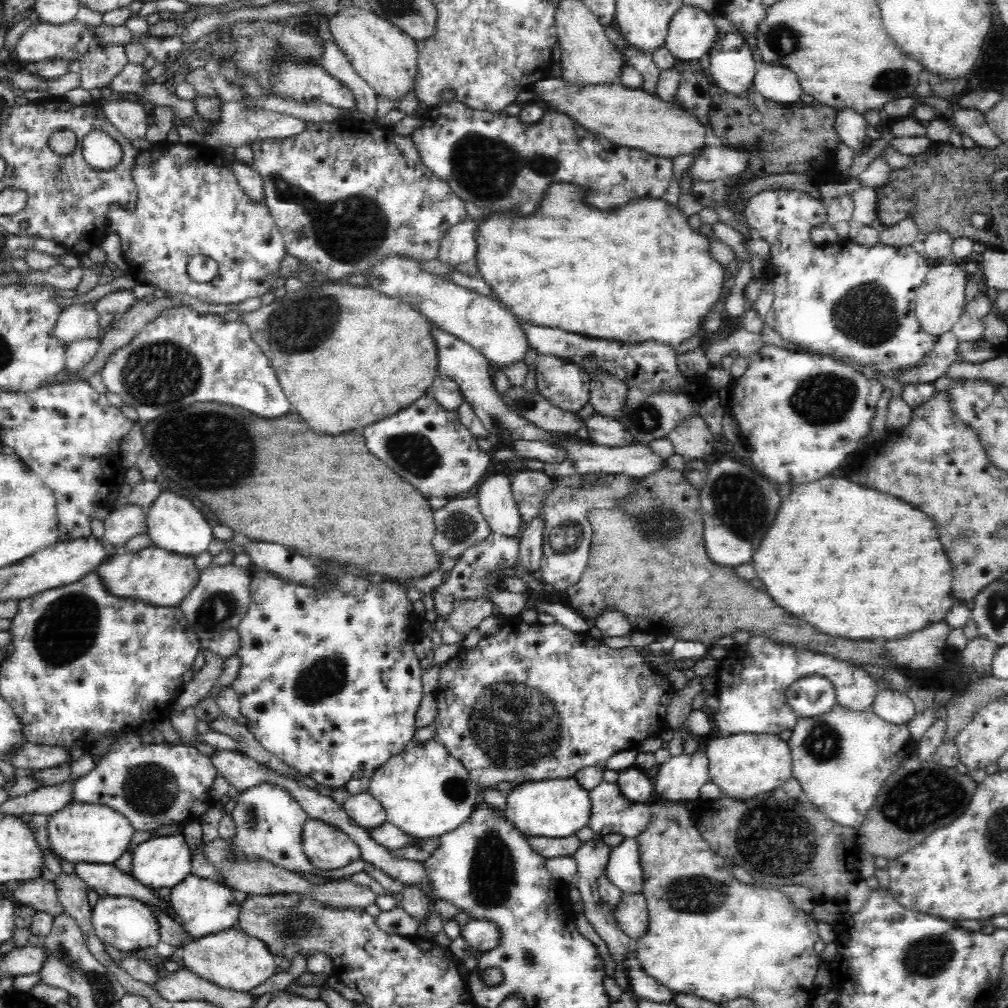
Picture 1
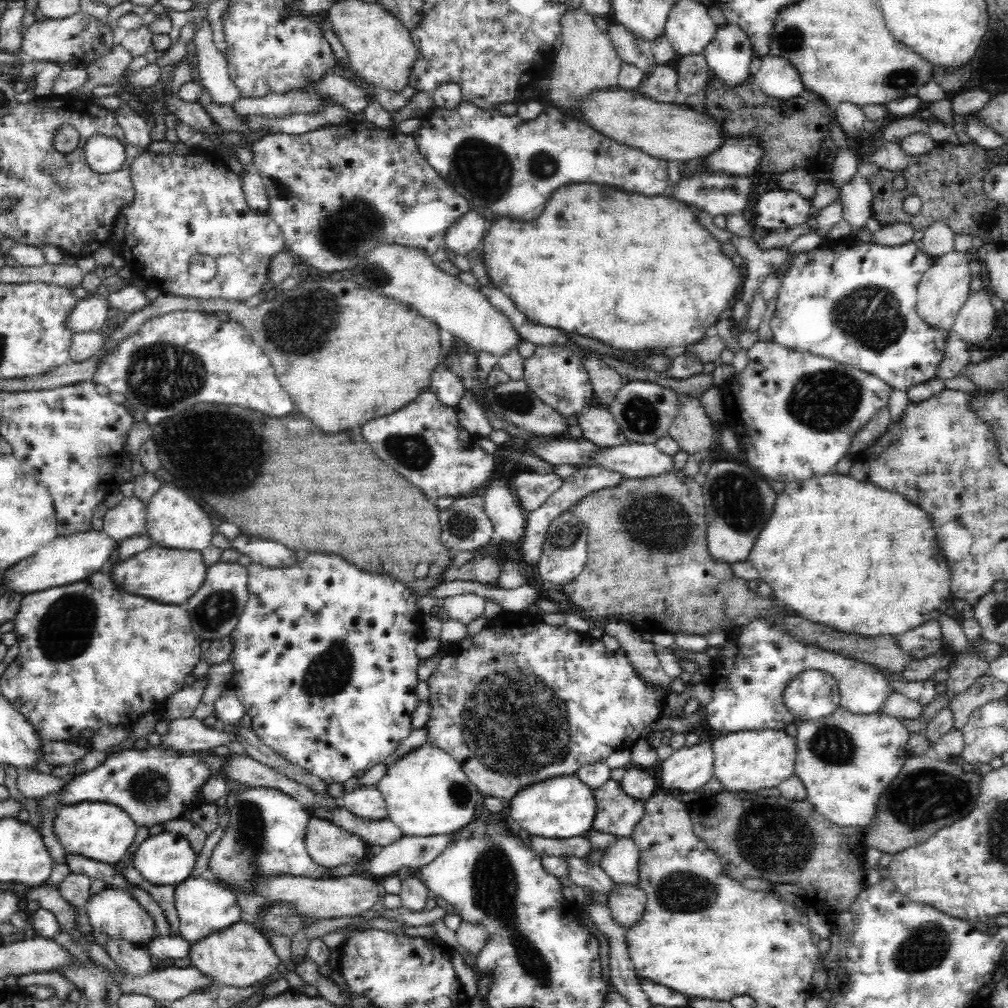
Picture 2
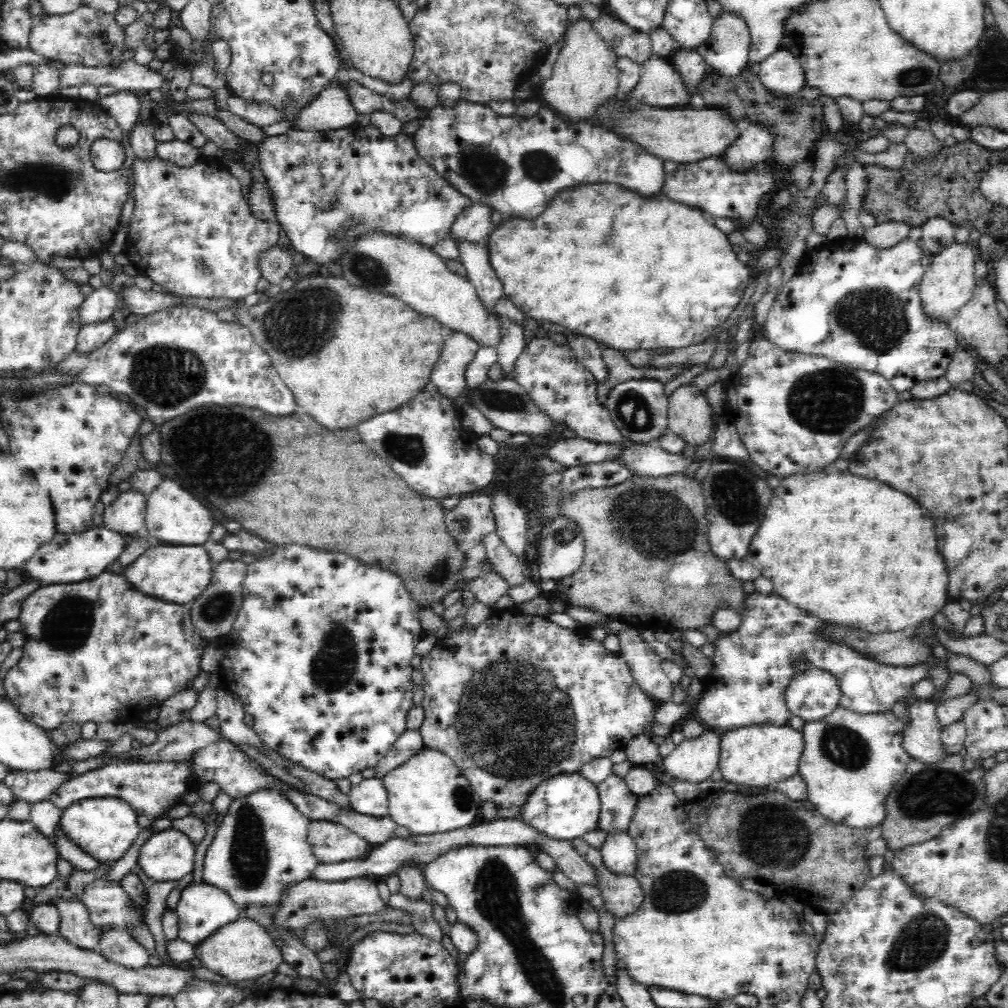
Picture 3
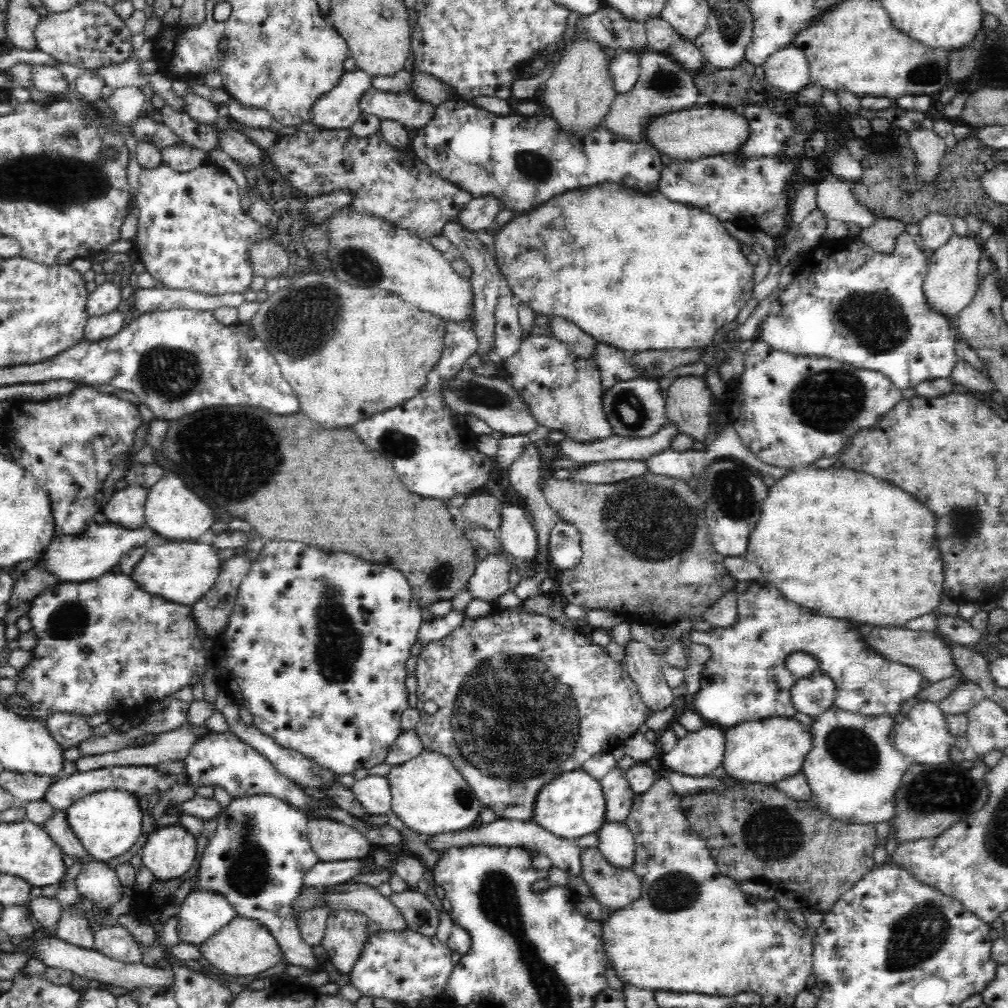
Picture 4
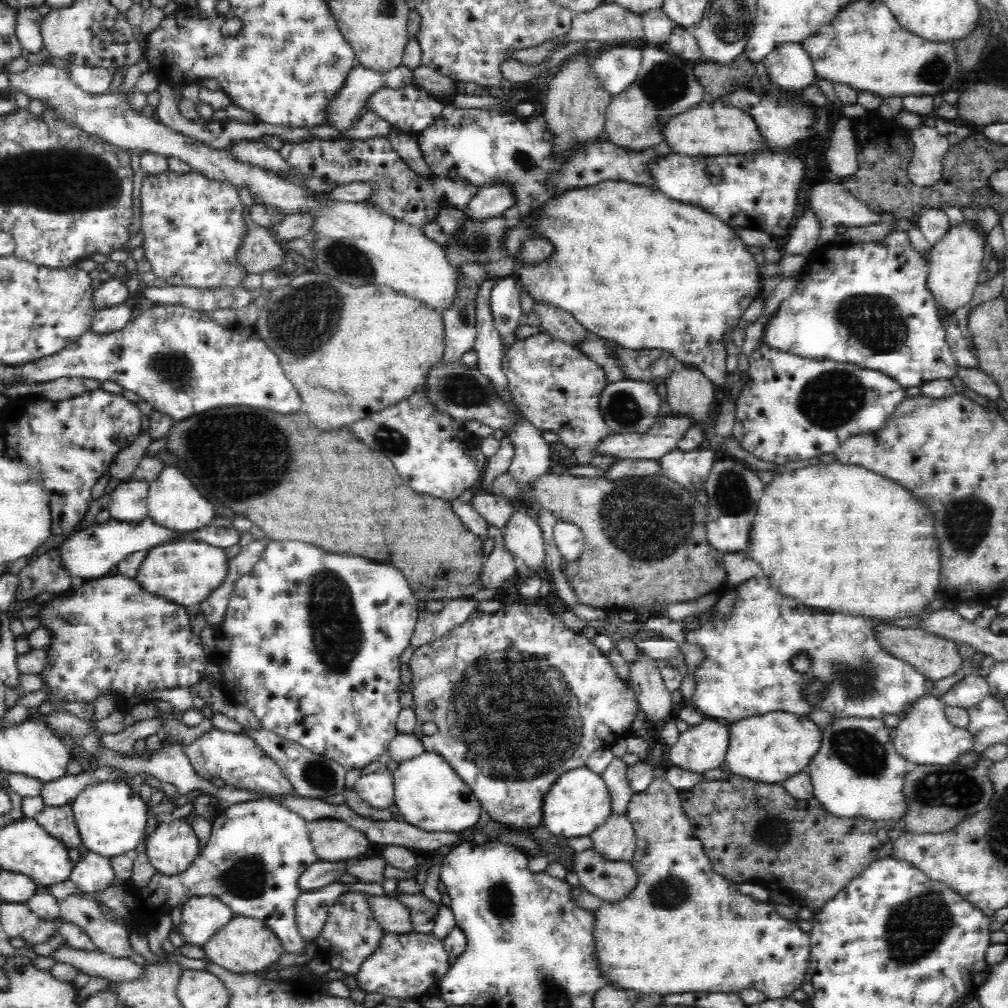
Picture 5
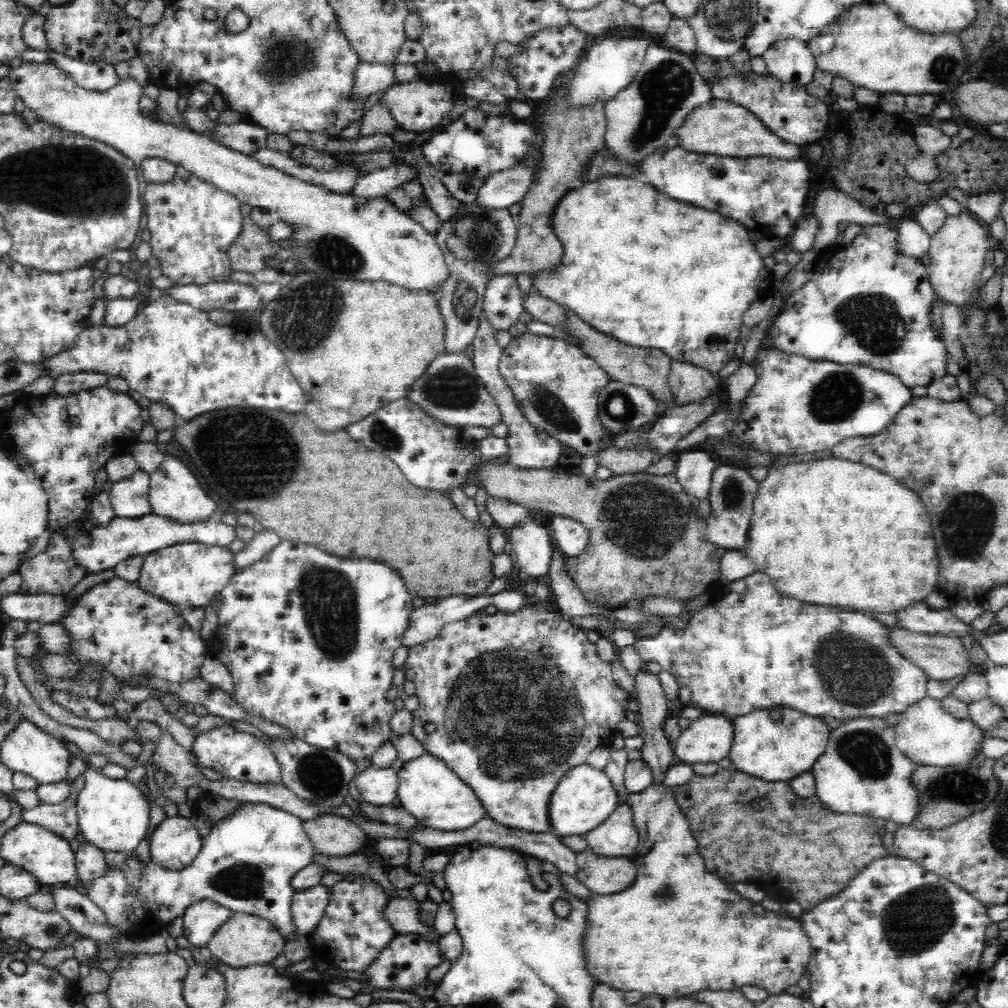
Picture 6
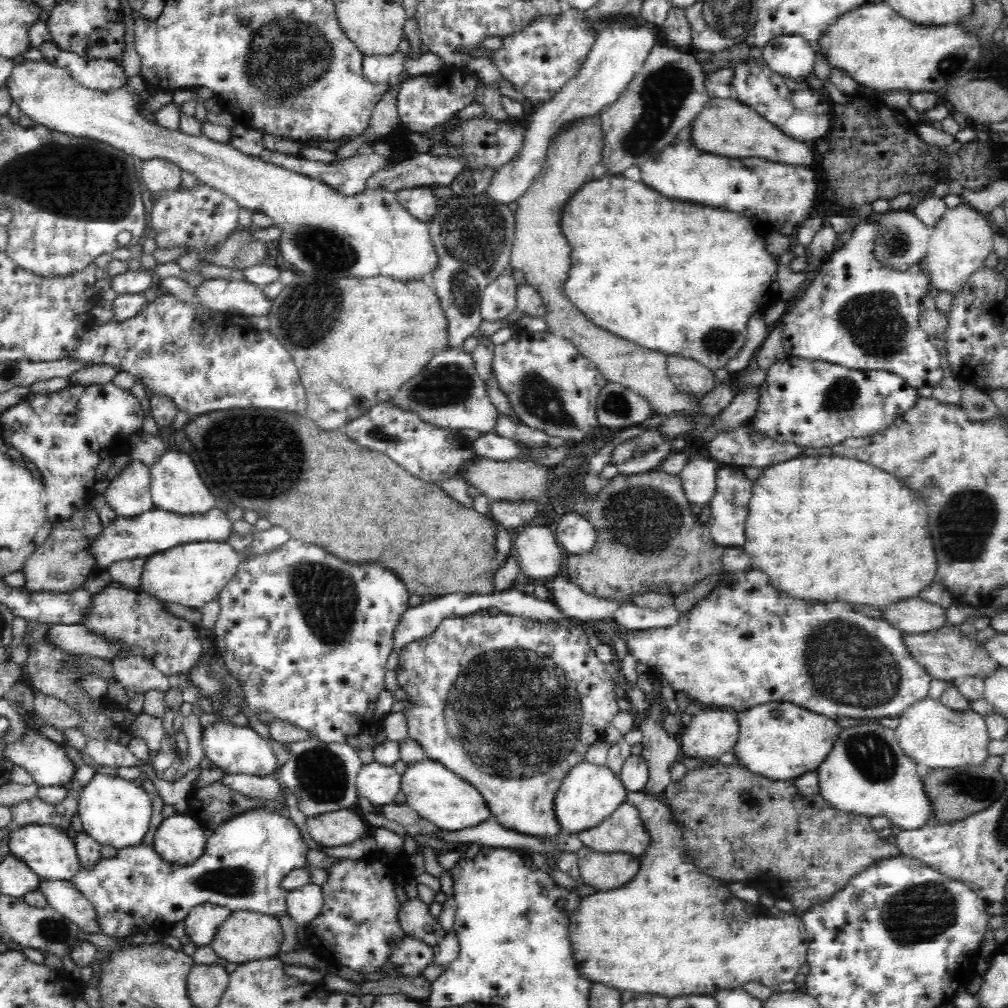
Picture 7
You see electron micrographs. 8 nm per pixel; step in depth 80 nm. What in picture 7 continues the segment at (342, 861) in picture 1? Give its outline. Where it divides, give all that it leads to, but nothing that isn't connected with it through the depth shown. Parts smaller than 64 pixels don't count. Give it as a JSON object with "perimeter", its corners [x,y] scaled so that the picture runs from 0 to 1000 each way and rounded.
{"perimeter":[[[354,803],[325,805],[304,813],[304,823],[319,841],[345,839],[361,831],[365,817]]]}

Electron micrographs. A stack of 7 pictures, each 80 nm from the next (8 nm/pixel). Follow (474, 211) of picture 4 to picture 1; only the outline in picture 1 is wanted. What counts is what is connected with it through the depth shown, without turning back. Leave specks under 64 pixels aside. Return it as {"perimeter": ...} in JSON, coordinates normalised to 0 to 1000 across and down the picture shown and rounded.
{"perimeter":[[[465,216],[460,220],[452,221],[437,238],[435,246],[435,259],[443,264],[446,270],[452,270],[455,262],[465,261],[471,256],[472,219]]]}

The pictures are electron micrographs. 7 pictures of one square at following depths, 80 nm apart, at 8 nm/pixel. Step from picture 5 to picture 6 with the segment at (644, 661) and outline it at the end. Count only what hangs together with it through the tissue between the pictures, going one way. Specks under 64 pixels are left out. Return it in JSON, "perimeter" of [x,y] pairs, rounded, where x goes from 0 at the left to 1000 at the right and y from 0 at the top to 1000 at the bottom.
{"perimeter":[[[635,663],[631,669],[632,671],[629,672],[631,685],[629,699],[635,719],[638,722],[635,728],[639,735],[639,742],[636,744],[638,756],[641,756],[641,759],[647,763],[648,776],[655,778],[655,776],[659,775],[659,768],[670,758],[668,748],[669,739],[665,738],[665,735],[661,733],[658,723],[660,714],[666,709],[663,704],[664,694],[659,688],[653,669],[647,669],[640,663]]]}

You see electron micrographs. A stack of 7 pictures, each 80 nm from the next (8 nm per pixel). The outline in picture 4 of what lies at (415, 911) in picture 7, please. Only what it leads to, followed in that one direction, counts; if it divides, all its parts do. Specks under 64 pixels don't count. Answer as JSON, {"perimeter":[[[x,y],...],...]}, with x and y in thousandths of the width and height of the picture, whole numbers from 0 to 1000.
{"perimeter":[[[343,875],[341,877],[335,877],[331,879],[304,879],[301,877],[298,881],[297,890],[292,894],[290,903],[292,903],[292,912],[294,918],[297,919],[297,913],[299,907],[305,903],[313,900],[323,900],[326,906],[329,904],[354,904],[358,908],[366,911],[366,915],[375,915],[377,917],[378,924],[381,923],[395,923],[400,924],[404,921],[403,914],[399,910],[399,906],[391,900],[391,897],[386,891],[382,891],[376,886],[373,880],[365,878],[363,876],[355,875]]]}

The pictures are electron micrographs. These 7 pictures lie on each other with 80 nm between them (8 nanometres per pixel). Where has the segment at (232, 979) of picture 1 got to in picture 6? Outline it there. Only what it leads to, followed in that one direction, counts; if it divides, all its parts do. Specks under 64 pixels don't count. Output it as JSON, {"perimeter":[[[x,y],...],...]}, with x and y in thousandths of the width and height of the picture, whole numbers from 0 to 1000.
{"perimeter":[[[230,906],[228,911],[208,931],[204,940],[210,945],[213,954],[224,956],[232,961],[252,958],[254,955],[270,954],[280,946],[283,933],[277,923],[269,918],[265,912],[257,908]]]}

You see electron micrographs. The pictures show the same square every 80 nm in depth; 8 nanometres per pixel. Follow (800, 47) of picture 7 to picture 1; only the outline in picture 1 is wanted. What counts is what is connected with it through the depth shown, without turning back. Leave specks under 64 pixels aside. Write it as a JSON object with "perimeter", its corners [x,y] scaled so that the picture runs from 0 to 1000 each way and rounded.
{"perimeter":[[[774,63],[754,63],[747,86],[759,98],[774,103],[790,101],[797,93],[790,73]]]}

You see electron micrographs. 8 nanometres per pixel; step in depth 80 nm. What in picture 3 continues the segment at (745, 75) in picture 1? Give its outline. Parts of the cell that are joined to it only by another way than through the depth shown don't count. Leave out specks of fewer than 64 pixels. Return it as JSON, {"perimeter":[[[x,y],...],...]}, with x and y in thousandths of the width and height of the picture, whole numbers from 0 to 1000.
{"perimeter":[[[718,11],[713,18],[707,19],[703,39],[691,51],[706,72],[729,76],[743,65],[744,47],[742,25],[736,17]]]}

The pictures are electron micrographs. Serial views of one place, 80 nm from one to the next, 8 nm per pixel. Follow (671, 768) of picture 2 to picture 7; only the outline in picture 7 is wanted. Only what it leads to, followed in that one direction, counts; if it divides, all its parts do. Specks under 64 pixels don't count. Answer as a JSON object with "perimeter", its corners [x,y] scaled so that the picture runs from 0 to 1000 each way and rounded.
{"perimeter":[[[693,706],[673,729],[675,752],[712,753],[726,746],[731,735],[732,716],[724,706]]]}

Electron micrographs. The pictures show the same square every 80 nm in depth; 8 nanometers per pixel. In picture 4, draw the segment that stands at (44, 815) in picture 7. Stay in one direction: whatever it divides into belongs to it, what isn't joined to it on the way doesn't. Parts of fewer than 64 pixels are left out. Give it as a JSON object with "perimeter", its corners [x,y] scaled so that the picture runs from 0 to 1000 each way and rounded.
{"perimeter":[[[55,804],[50,813],[46,815],[44,822],[56,838],[60,840],[62,847],[70,849],[73,855],[79,853],[80,857],[83,858],[85,853],[91,851],[90,847],[87,847],[79,837],[79,832],[71,826],[70,819],[67,819],[64,805]]]}

